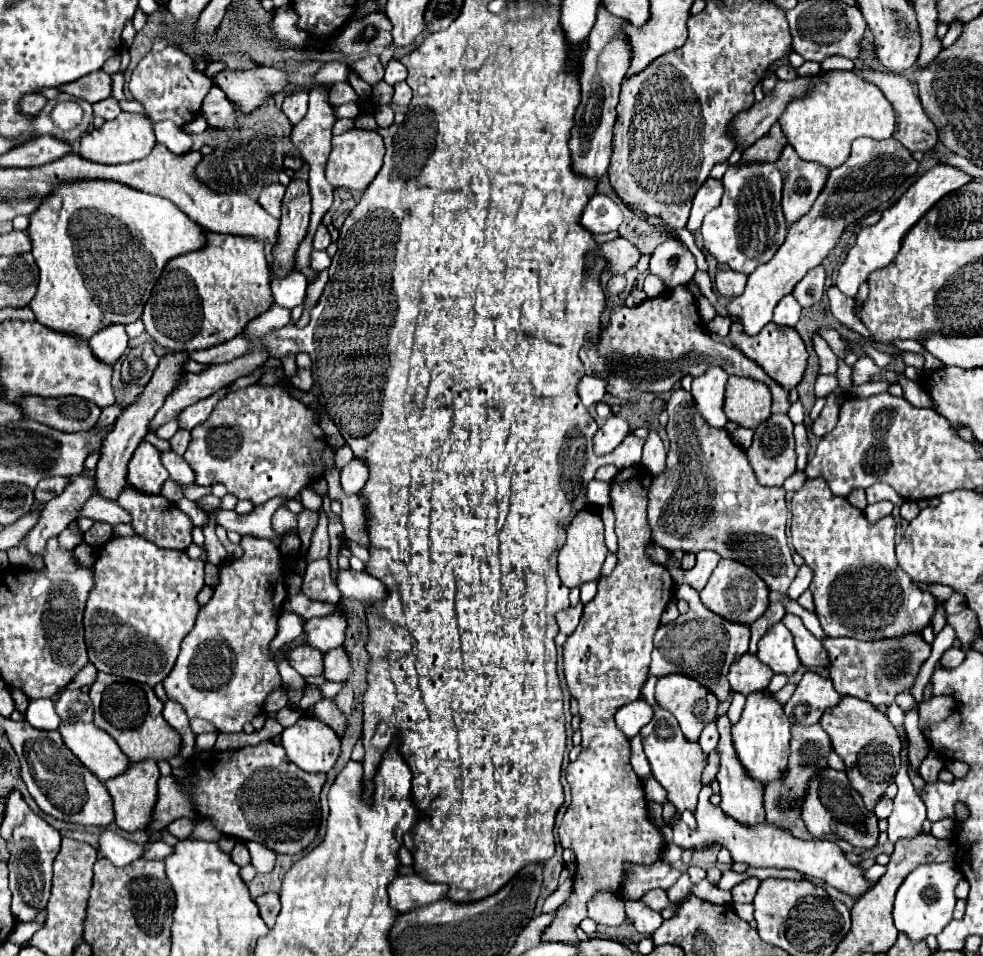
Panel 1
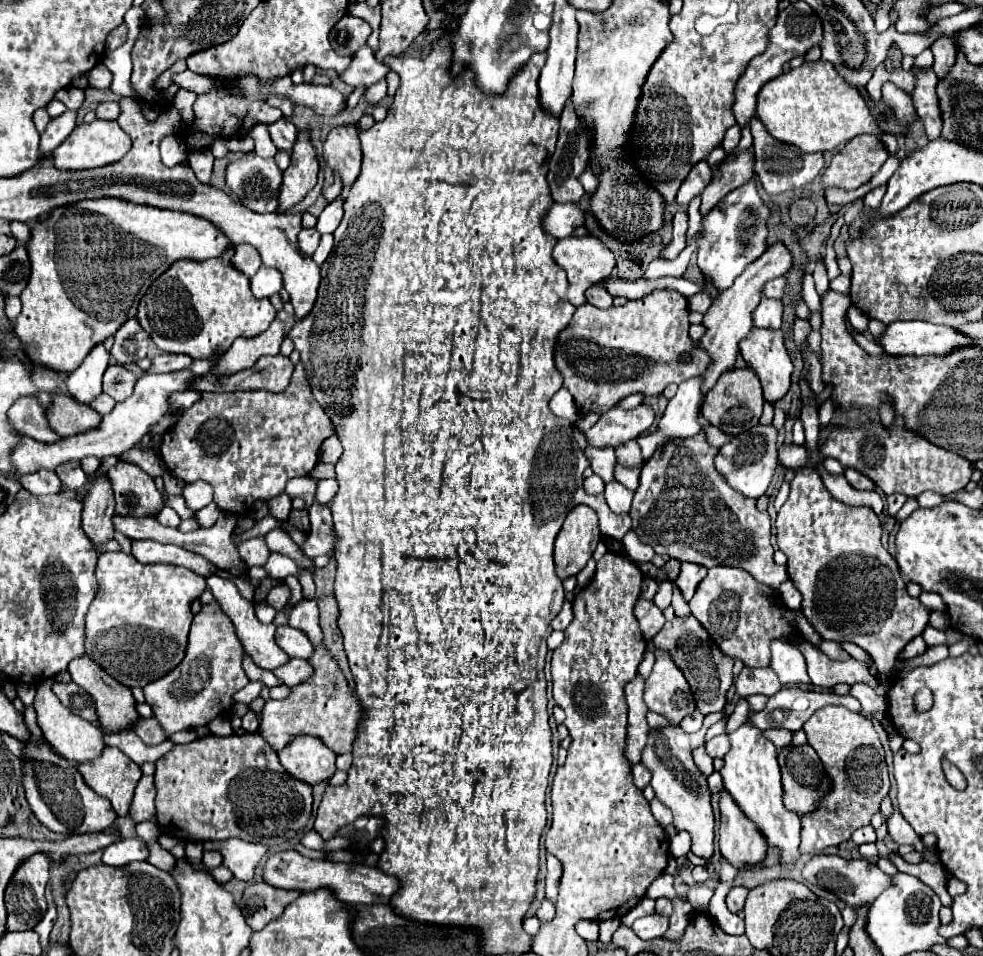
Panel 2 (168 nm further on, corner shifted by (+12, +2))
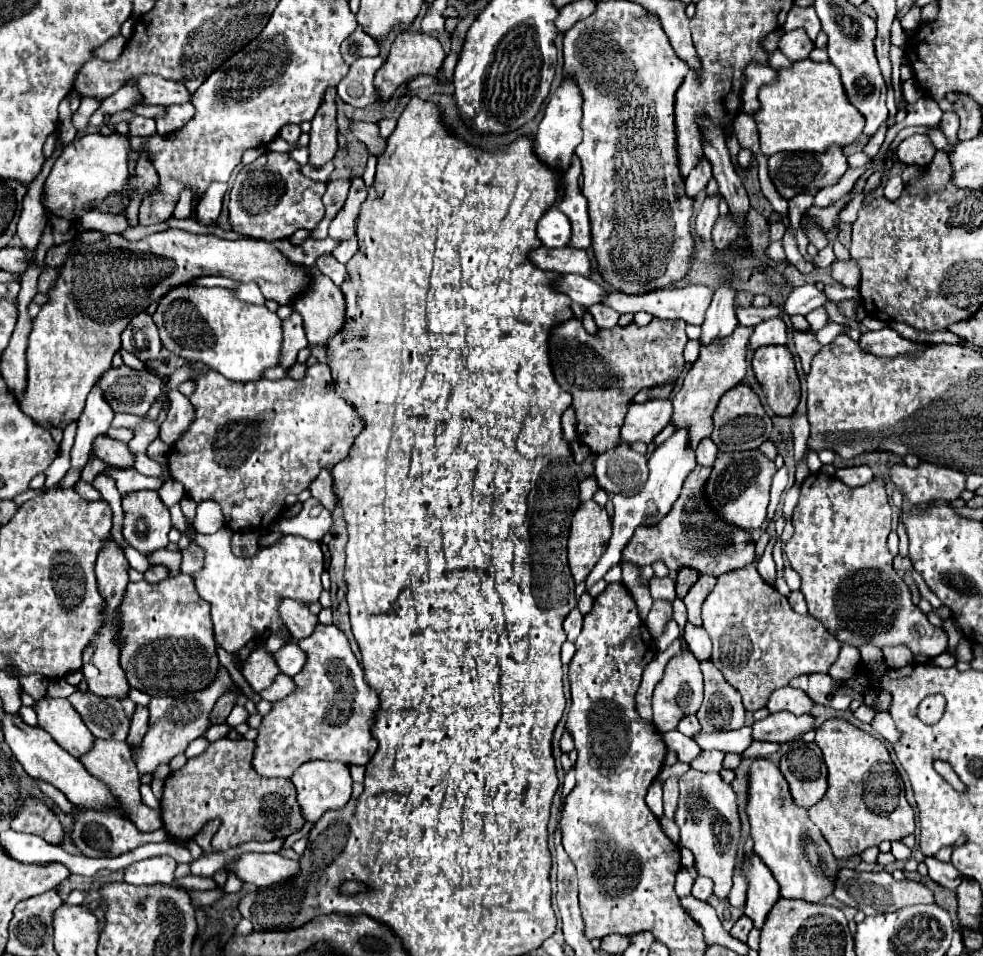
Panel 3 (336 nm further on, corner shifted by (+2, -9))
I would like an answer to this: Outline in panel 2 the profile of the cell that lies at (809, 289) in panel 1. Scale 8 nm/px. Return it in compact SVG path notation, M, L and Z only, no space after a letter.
M780 276L776 280L768 280L768 284L764 284L764 296L766 298L780 298L782 292L784 292L784 286L786 286L786 278Z

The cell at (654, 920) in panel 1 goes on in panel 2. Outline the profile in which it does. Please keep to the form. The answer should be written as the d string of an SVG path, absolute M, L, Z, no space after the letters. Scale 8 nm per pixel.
M644 916L634 922L632 930L642 938L642 940L654 940L660 938L668 928L668 918L666 916Z

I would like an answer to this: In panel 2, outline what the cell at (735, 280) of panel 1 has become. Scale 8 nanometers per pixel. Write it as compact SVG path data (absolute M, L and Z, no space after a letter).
M702 292L702 294L696 294L696 296L688 298L688 302L690 302L690 310L704 314L704 312L710 308L710 304L712 304L712 298L708 296L708 292Z

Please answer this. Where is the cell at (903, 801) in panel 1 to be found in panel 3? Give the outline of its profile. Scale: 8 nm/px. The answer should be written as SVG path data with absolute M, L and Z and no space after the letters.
M924 857L924 863L926 863L928 875L934 883L938 883L946 889L956 889L960 885L962 875L958 875L958 871L952 863L942 863L936 857Z

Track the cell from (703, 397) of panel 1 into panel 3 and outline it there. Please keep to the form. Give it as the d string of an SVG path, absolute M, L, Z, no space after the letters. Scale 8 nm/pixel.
M680 427L678 431L674 431L674 435L670 439L666 439L662 445L658 445L650 457L648 457L648 467L650 467L650 477L648 477L648 483L646 487L638 493L638 495L632 495L632 497L624 497L624 495L617 494L612 503L614 503L614 517L612 517L612 527L614 527L614 533L608 541L608 547L606 547L606 553L602 555L602 559L596 563L596 567L592 569L592 573L588 575L586 579L586 591L598 583L604 573L616 565L620 561L620 553L622 553L622 547L632 539L634 535L634 529L638 525L656 525L672 507L672 503L678 499L680 495L680 489L682 489L682 483L684 479L688 477L688 473L696 467L696 453L694 449L690 447L690 441L688 441L688 435L686 435L686 427Z

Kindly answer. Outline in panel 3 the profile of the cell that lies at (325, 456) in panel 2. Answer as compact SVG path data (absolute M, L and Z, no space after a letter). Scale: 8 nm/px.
M322 469L320 475L312 481L310 485L310 493L312 497L316 497L326 509L334 509L336 505L336 499L334 499L334 493L332 493L332 477L330 477L330 469Z

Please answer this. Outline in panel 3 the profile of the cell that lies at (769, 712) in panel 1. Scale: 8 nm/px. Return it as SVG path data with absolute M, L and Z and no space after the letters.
M754 759L748 769L746 815L752 827L754 851L780 883L782 897L818 903L832 893L832 879L838 873L836 859L818 827L810 821L808 811L794 805L782 771L770 759Z

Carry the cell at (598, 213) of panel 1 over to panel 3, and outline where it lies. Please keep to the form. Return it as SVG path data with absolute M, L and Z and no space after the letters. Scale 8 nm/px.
M548 211L538 223L538 237L546 247L566 247L570 243L570 221L560 211Z

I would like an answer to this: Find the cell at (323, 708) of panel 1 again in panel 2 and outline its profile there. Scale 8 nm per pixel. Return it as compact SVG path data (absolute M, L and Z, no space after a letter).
M302 600L290 612L290 626L302 630L310 642L314 644L314 654L308 658L314 672L308 680L298 686L292 686L290 694L284 700L266 700L260 712L260 728L258 734L270 744L274 752L286 748L296 736L308 734L320 738L334 754L352 752L352 744L356 740L356 732L360 728L364 708L350 688L344 672L338 666L338 660L324 648L322 644L322 628L318 624L318 606L314 600Z

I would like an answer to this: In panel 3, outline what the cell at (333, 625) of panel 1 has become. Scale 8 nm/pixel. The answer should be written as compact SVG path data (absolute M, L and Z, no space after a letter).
M286 643L282 649L278 649L274 653L274 659L276 659L280 671L286 675L292 675L292 677L298 671L302 671L302 667L306 665L306 653L296 643Z

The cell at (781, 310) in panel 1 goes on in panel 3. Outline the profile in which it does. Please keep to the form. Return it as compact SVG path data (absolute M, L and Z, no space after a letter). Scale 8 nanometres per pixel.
M774 317L754 327L754 333L750 337L750 349L754 351L764 345L786 345L786 339L788 339L786 323L780 317Z

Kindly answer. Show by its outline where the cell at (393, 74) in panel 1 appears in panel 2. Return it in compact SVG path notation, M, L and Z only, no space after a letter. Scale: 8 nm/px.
M362 46L354 56L350 66L340 74L340 80L352 88L362 86L368 88L372 84L376 84L378 80L382 80L388 74L388 66L380 64L374 58L374 52L368 46Z

